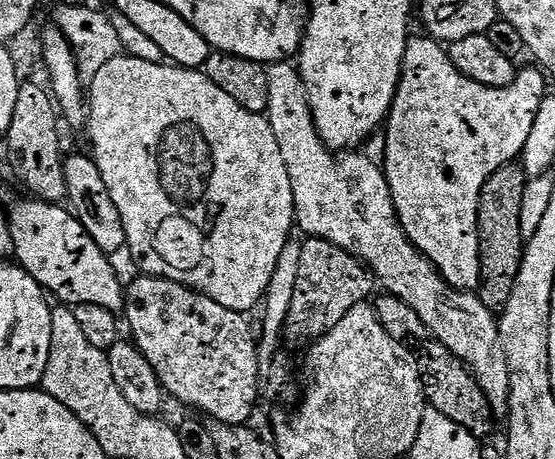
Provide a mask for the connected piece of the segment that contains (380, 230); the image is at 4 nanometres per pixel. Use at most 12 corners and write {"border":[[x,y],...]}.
{"border":[[291,60],[269,126],[304,237],[341,246],[510,402],[496,313],[417,250],[380,165],[336,155]]}

